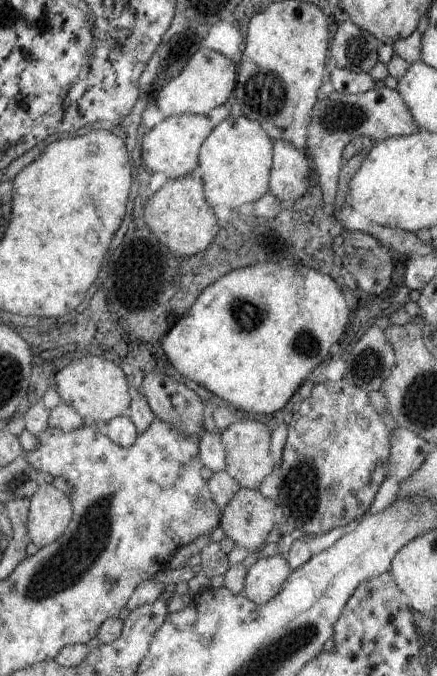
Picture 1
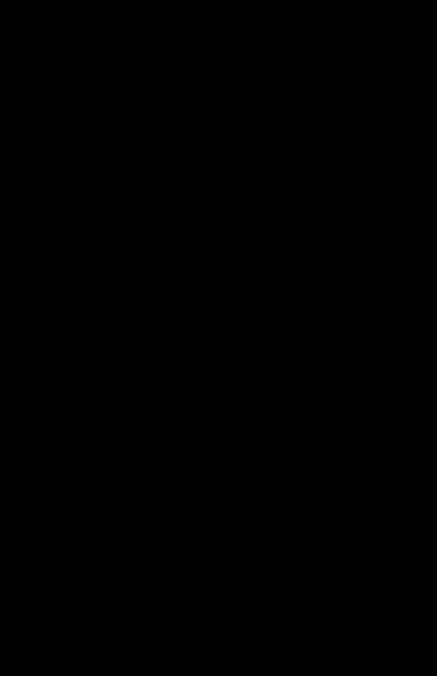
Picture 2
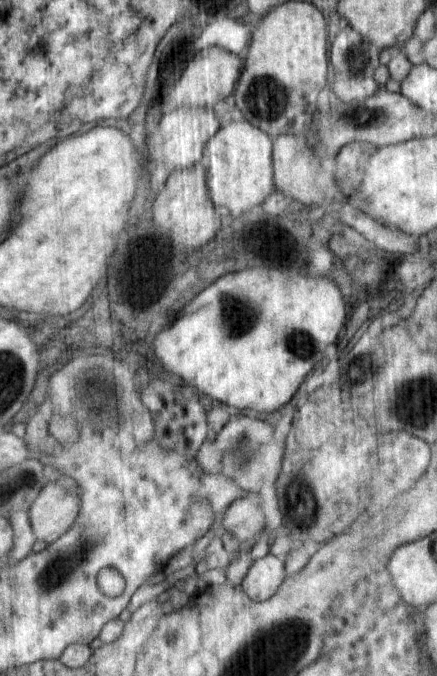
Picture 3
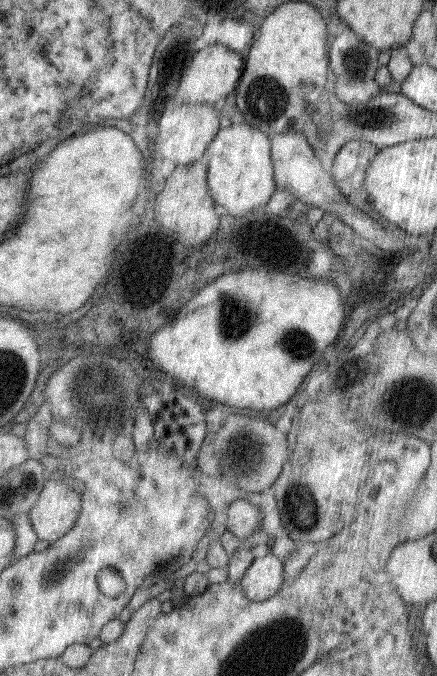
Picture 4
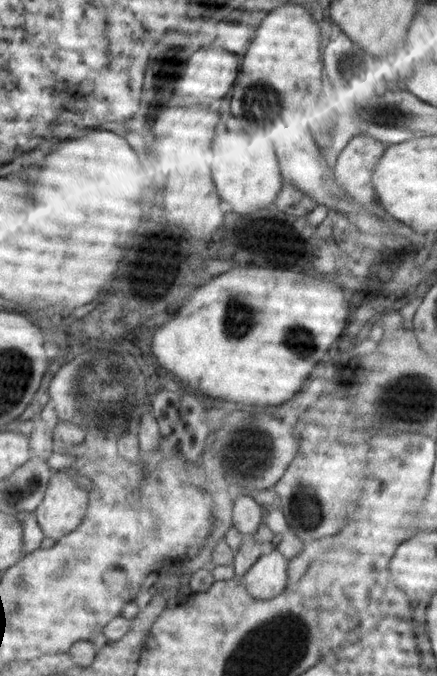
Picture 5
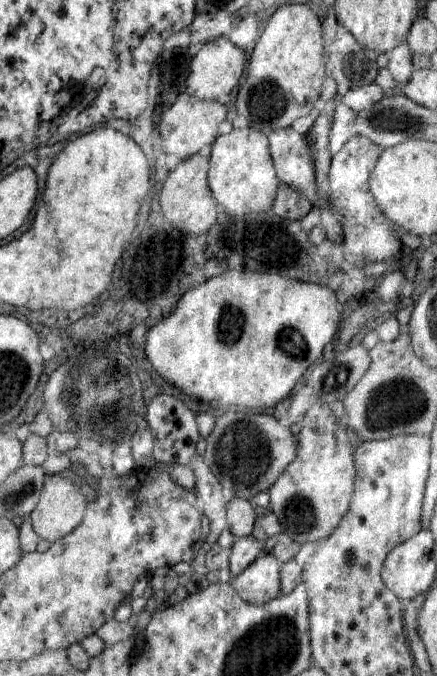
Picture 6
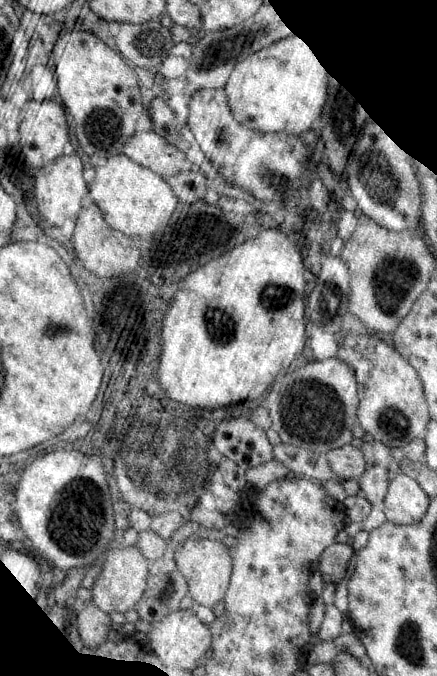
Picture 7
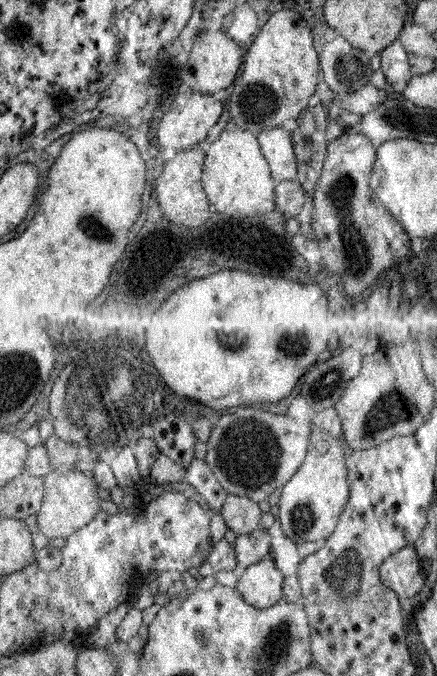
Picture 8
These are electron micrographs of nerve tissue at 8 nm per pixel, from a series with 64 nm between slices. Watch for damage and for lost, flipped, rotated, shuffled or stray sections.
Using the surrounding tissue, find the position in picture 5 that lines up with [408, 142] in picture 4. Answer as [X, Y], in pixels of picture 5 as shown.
[413, 139]

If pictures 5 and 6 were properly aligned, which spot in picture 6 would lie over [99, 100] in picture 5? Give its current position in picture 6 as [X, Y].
[104, 97]

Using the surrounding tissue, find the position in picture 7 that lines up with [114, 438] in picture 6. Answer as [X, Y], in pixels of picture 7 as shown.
[203, 482]

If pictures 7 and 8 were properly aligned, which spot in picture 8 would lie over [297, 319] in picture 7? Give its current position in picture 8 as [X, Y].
[298, 374]

